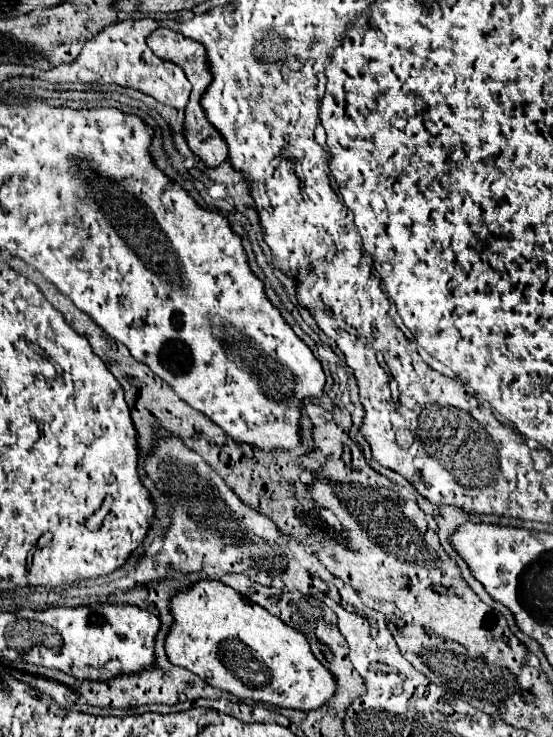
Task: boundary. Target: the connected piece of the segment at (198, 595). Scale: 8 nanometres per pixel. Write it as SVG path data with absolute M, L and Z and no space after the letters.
M202 579L170 599L174 623L164 639L172 665L184 667L238 699L310 711L334 695L332 673L312 655L302 633L222 581Z

